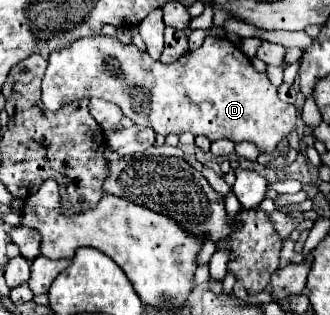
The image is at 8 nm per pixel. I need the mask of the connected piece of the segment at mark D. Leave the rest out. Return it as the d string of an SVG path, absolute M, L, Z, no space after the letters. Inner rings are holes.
M90 36L80 38L72 46L56 50L48 58L48 70L42 80L42 102L48 110L58 110L76 98L102 98L114 102L122 108L124 116L132 122L150 126L156 134L182 134L190 132L194 136L206 136L210 142L216 140L232 140L236 142L252 142L260 152L270 154L276 146L286 140L298 122L298 110L294 104L282 102L278 98L276 86L270 84L266 74L256 72L250 64L250 58L244 52L228 42L228 38L208 36L204 44L184 54L172 64L162 64L154 60L146 50L138 50L134 44L122 44L116 36Z

